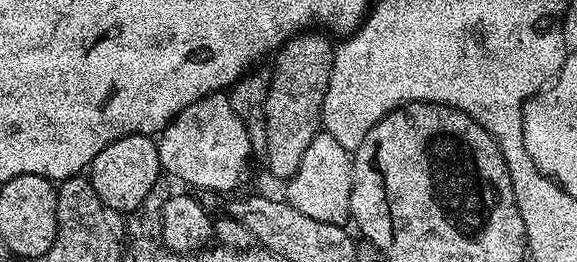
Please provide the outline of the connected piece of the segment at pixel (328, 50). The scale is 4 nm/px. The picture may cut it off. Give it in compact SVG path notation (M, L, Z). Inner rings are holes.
M304 31L291 37L278 50L271 69L269 95L265 99L265 131L267 155L265 164L275 177L289 179L301 167L301 158L309 143L321 131L323 100L333 71L335 45L323 31ZM331 40L331 41L330 41ZM279 57L279 58L278 58Z

